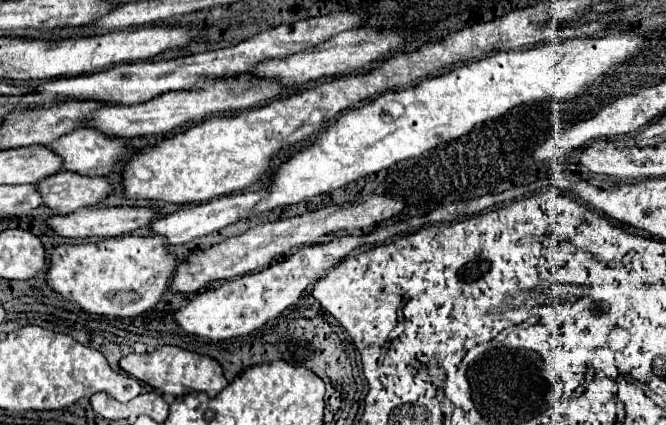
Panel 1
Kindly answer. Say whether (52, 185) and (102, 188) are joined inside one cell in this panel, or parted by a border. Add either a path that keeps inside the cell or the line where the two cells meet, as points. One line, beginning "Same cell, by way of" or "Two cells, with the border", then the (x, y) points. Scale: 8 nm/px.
Same cell, by way of (57, 180)

